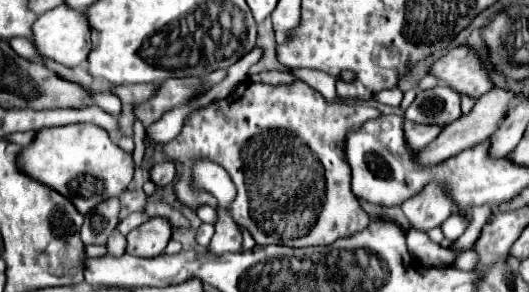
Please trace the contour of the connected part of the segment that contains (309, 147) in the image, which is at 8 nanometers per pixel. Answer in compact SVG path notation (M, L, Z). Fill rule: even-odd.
M245 80L227 98L217 100L211 106L205 106L189 116L181 134L165 144L165 154L175 162L179 172L175 194L194 211L203 204L217 208L214 196L193 188L195 162L211 160L223 166L231 180L237 184L237 198L231 206L231 214L235 222L253 236L257 246L275 244L303 248L333 244L337 238L363 230L371 222L371 218L361 210L357 198L353 198L351 192L351 168L345 156L345 138L349 132L359 130L363 122L375 120L379 116L381 112L373 106L347 106L341 100L327 102L323 94L313 90L303 80L277 86Z

